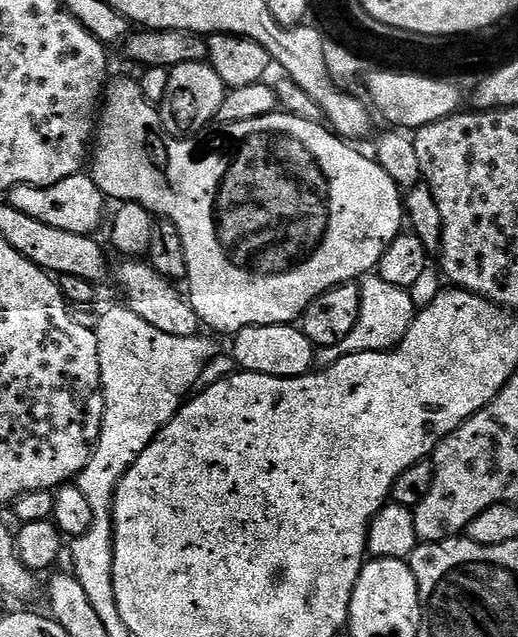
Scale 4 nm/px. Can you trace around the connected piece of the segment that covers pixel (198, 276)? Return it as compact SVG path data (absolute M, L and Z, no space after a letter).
M113 77L102 99L98 129L94 135L94 157L90 162L90 176L109 199L117 198L115 201L120 204L136 202L139 206L151 210L153 215L172 222L174 228L178 228L182 236L182 248L186 248L188 269L186 297L207 329L209 326L210 329L217 330L217 332L212 331L217 335L235 336L239 330L247 326L295 323L313 300L322 297L336 286L355 283L379 267L386 248L390 248L393 240L405 229L406 215L400 187L394 184L394 180L390 180L390 176L386 176L383 168L376 163L375 157L368 155L367 158L366 155L359 154L352 147L355 145L349 144L327 125L300 119L296 115L285 112L267 114L245 122L230 122L223 129L221 134L214 135L209 142L204 142L201 146L196 143L199 142L196 140L176 138L173 134L164 131L159 109L149 104L135 77Z

